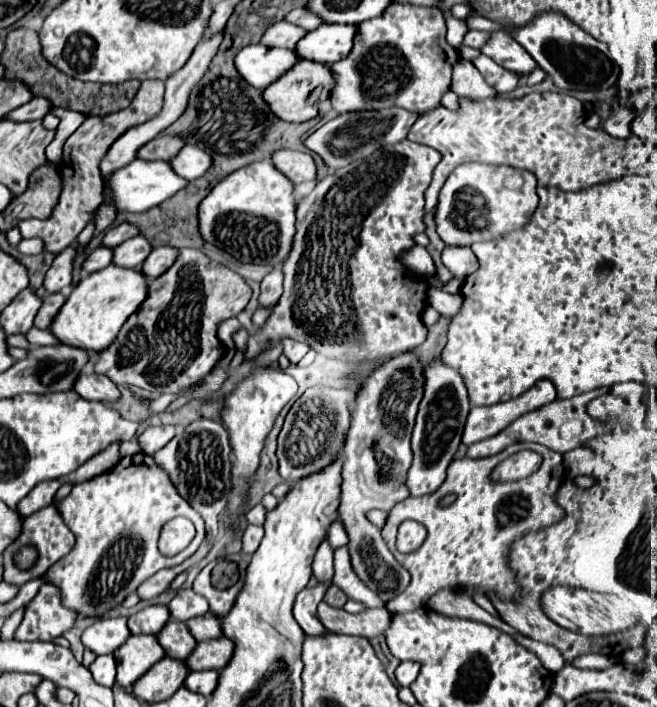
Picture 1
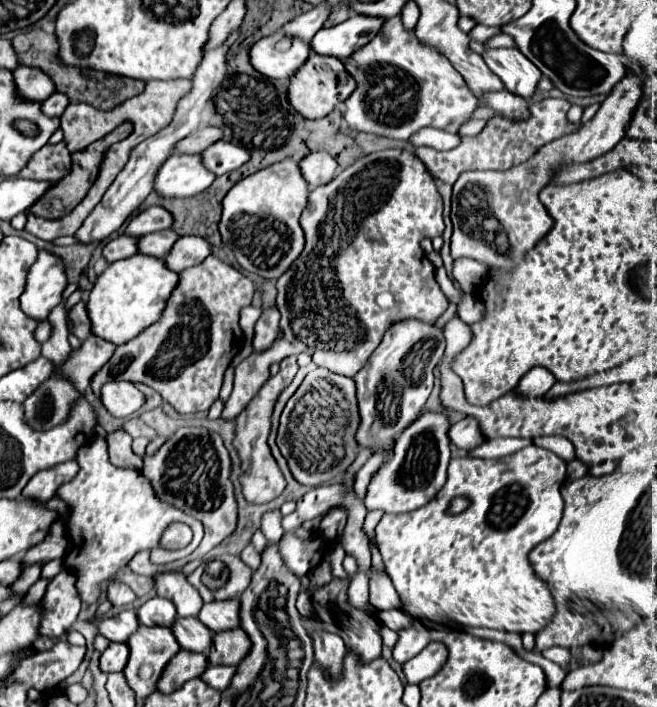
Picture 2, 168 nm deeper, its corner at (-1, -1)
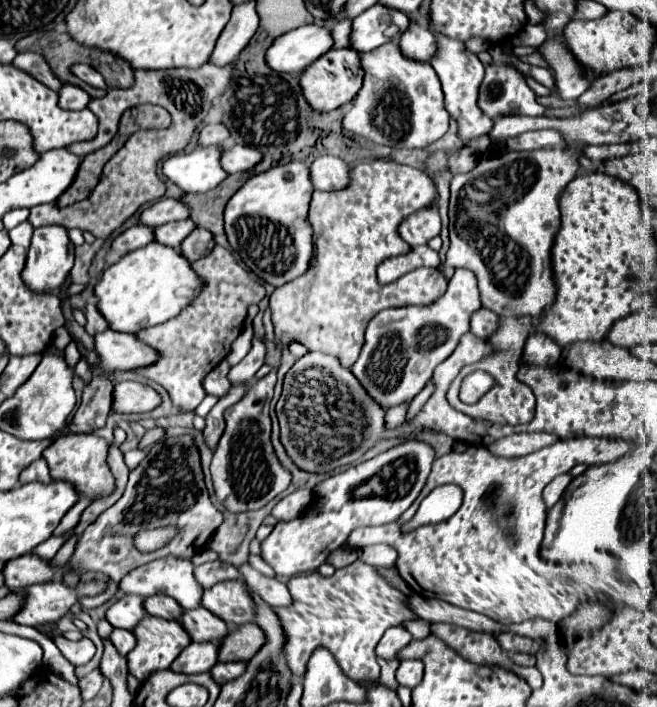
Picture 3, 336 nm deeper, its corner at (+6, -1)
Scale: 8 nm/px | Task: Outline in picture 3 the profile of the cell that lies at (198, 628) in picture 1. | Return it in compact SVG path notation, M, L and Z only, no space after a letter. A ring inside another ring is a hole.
M238 579L222 581L206 589L202 605L214 615L220 615L230 627L250 623L256 617L256 603L250 589Z

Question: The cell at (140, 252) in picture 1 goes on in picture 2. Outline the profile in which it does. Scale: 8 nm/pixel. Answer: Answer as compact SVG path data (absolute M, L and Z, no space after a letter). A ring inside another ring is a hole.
M171 229L157 231L157 233L149 233L149 235L139 237L137 249L143 255L151 255L151 257L157 257L157 259L165 259L167 257L167 251L175 243L175 239L177 239L177 235Z

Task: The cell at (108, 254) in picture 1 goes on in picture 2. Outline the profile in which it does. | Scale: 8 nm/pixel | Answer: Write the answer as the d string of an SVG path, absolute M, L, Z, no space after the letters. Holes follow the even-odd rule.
M121 235L113 241L109 241L105 247L103 247L103 257L107 263L115 263L119 259L127 259L131 255L135 255L135 243L137 239L135 237L129 237L129 235Z

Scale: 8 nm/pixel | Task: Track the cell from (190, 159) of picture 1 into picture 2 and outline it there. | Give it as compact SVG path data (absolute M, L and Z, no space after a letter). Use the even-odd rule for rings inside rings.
M217 141L201 153L201 159L207 171L211 171L213 175L223 175L241 167L249 159L249 153L237 145Z

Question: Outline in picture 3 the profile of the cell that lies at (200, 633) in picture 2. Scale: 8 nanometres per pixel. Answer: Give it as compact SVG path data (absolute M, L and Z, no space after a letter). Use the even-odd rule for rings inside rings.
M204 607L186 611L182 615L182 625L190 633L192 641L212 641L212 643L220 643L230 629L226 621L222 621Z

